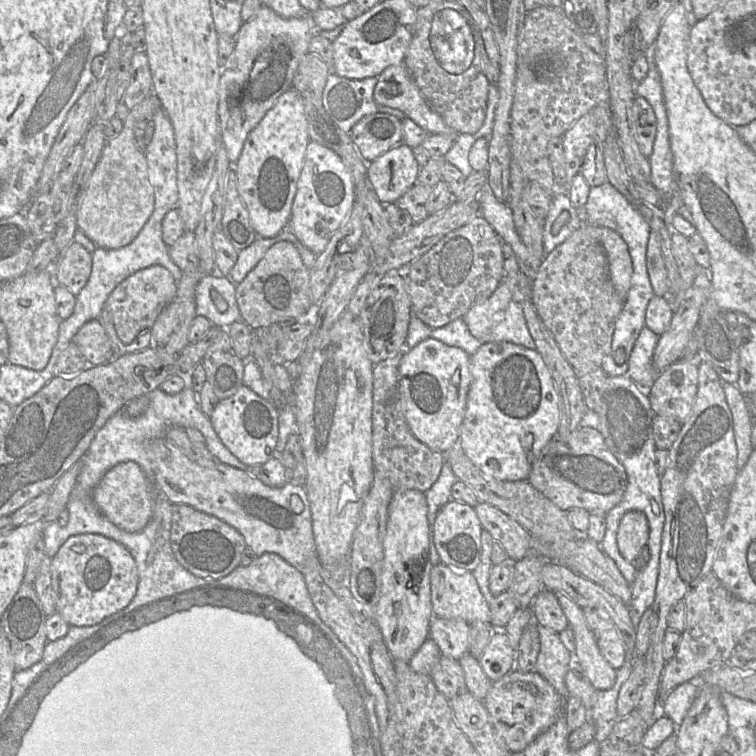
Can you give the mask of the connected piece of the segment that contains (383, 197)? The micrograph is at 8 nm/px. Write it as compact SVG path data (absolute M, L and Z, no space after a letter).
M401 142L369 163L367 176L381 204L395 204L416 184L420 169L412 149Z

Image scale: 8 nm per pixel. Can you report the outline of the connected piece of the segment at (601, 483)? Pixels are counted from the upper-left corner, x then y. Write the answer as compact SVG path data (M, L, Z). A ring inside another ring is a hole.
M582 426L568 437L556 434L534 462L527 481L561 510L581 507L589 512L607 513L622 499L628 477L623 465L608 449L601 432L591 426Z

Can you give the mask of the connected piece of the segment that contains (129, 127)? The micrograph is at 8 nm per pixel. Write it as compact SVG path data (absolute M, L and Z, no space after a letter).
M152 93L130 110L120 134L107 139L88 185L80 194L77 227L99 248L119 249L130 244L154 211L154 190L148 178L145 151L138 147L134 126L140 120L149 121L158 109L162 109L160 99Z

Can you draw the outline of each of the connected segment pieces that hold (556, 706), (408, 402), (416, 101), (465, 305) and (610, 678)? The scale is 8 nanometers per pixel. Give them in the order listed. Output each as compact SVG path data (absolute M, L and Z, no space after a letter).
M514 668L501 679L493 681L482 701L497 733L511 753L520 752L564 714L564 699L539 673Z
M427 338L404 354L399 363L403 413L413 435L430 449L447 452L459 443L467 395L472 383L470 355L462 348Z
M404 62L387 67L379 76L374 90L378 105L402 111L407 118L432 134L456 134L427 103L413 81Z
M481 215L445 235L424 255L403 269L411 315L431 329L461 318L473 306L486 301L501 283L505 256L503 241Z
M555 591L575 637L574 661L597 690L610 689L616 679L616 669L605 659L594 632L588 626L583 609L562 591Z

